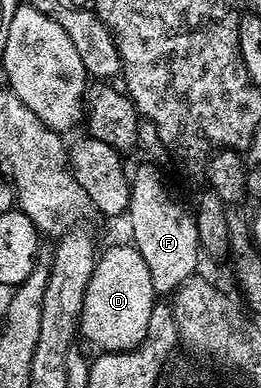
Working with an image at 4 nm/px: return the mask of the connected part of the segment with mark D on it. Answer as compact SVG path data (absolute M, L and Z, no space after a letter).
M131 243L111 245L100 252L88 280L78 330L102 352L132 351L145 340L156 300L151 273L140 251Z

